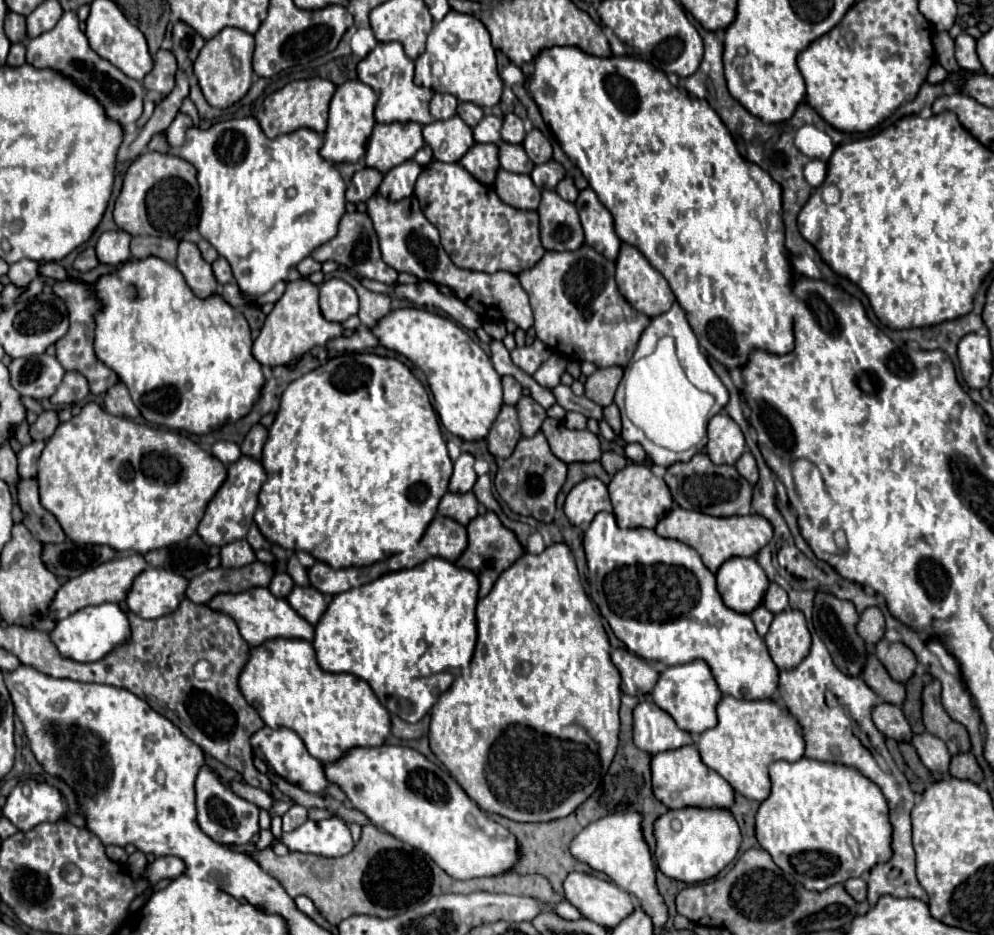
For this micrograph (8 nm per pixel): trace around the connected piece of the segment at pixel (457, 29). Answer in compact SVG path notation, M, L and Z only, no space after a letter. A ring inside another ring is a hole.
M450 10L440 22L434 24L428 36L426 52L416 60L414 82L434 92L448 92L460 102L472 102L480 108L496 106L504 84L498 76L496 50L490 44L490 34L484 24L474 16ZM436 64L442 66L442 74L432 72Z

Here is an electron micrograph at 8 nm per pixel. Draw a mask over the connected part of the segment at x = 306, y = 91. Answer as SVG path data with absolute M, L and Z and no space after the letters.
M324 78L294 80L294 82L286 84L284 88L276 90L274 94L270 94L270 96L264 98L262 108L256 114L256 120L260 122L262 130L270 138L294 132L298 128L312 128L312 130L316 130L316 132L322 134L326 130L328 104L330 104L330 98L332 98L334 90L336 90L336 86L330 80L324 80Z

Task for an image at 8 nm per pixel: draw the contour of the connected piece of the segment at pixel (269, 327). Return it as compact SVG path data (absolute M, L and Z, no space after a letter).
M298 278L292 282L286 282L286 290L282 298L274 304L272 312L266 316L266 322L254 340L252 354L260 364L266 364L270 368L280 364L294 364L302 354L312 350L314 346L326 344L326 340L334 336L342 336L344 328L340 324L328 322L318 306L318 286L314 286L308 278Z

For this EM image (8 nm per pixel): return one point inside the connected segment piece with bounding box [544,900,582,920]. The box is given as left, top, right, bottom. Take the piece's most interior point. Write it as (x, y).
(566, 910)

